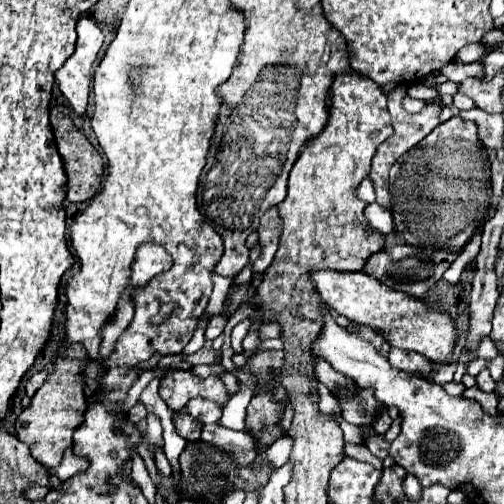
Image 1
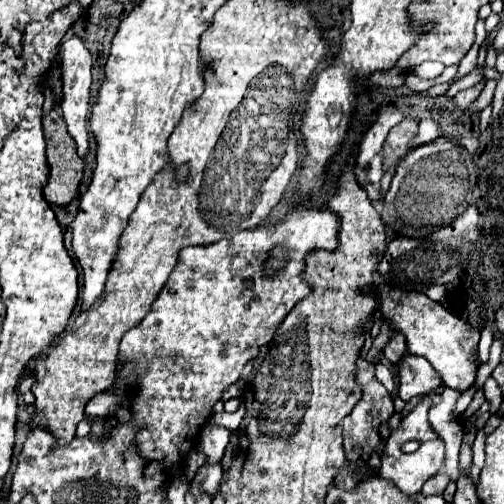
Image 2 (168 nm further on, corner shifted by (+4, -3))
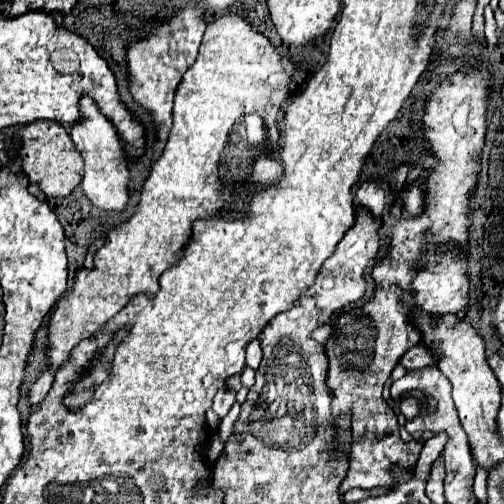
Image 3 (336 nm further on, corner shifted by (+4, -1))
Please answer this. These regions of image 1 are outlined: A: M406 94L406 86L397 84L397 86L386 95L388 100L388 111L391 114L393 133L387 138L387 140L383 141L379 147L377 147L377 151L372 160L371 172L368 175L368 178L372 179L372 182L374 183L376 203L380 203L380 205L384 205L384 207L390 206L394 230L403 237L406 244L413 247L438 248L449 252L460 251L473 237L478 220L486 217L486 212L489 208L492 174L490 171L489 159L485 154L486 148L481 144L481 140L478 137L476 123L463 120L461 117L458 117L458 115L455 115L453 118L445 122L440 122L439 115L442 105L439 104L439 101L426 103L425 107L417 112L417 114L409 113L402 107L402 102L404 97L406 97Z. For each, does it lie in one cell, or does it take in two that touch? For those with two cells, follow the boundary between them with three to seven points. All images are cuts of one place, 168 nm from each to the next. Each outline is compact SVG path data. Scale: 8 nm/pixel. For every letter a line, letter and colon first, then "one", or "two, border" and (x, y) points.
A: two, border (439, 121), (418, 143), (407, 150), (389, 170), (390, 205)

